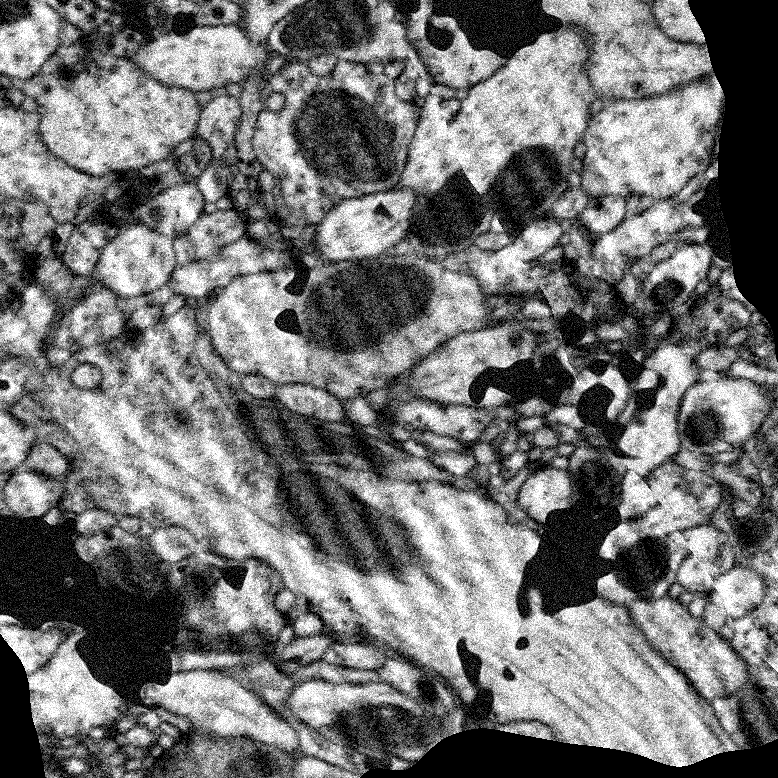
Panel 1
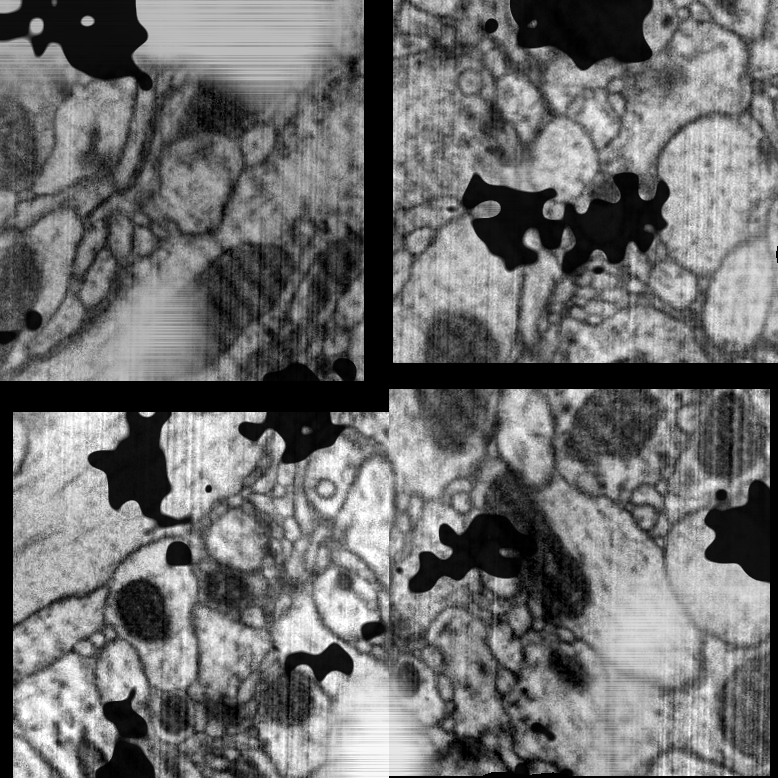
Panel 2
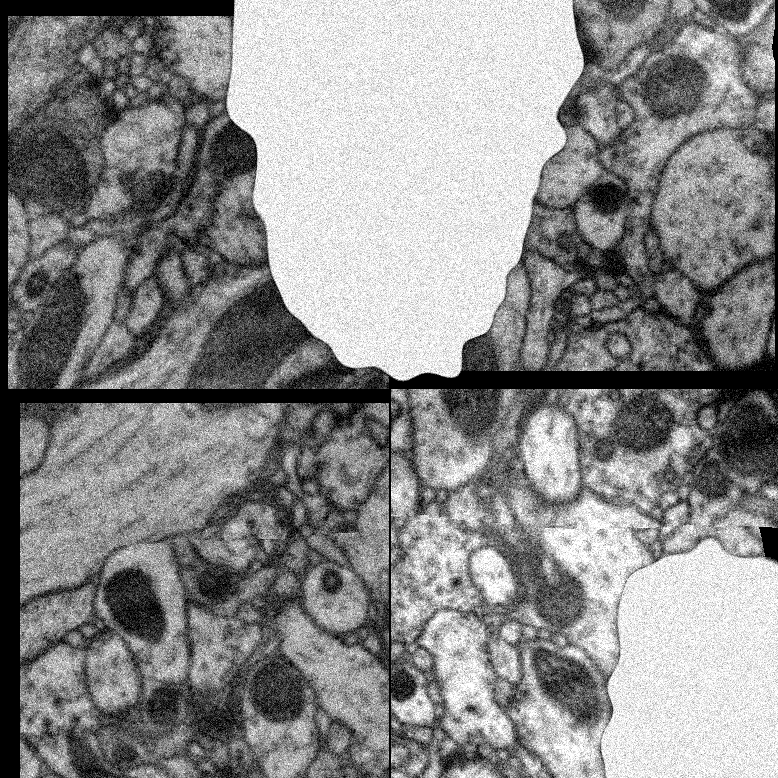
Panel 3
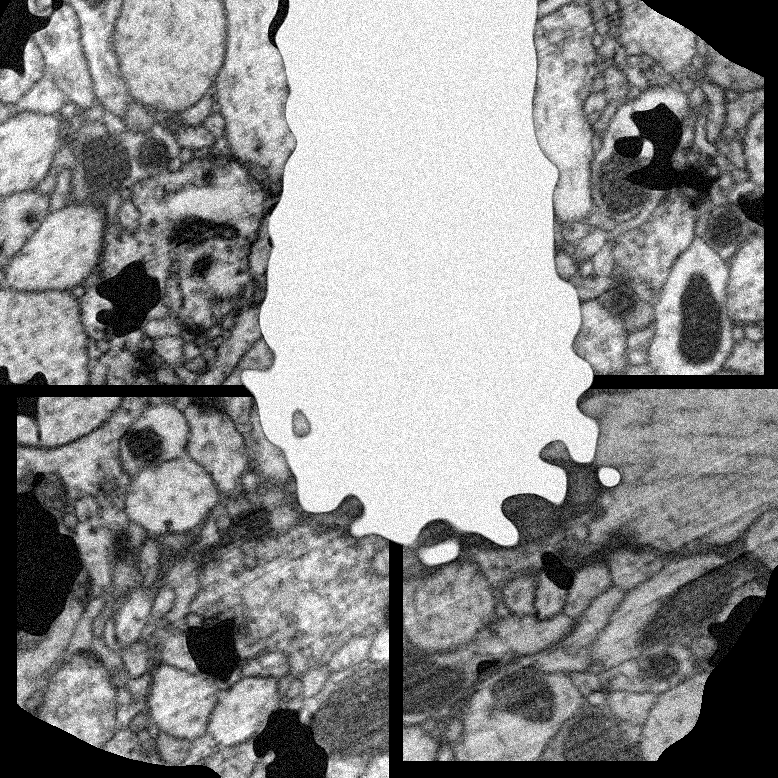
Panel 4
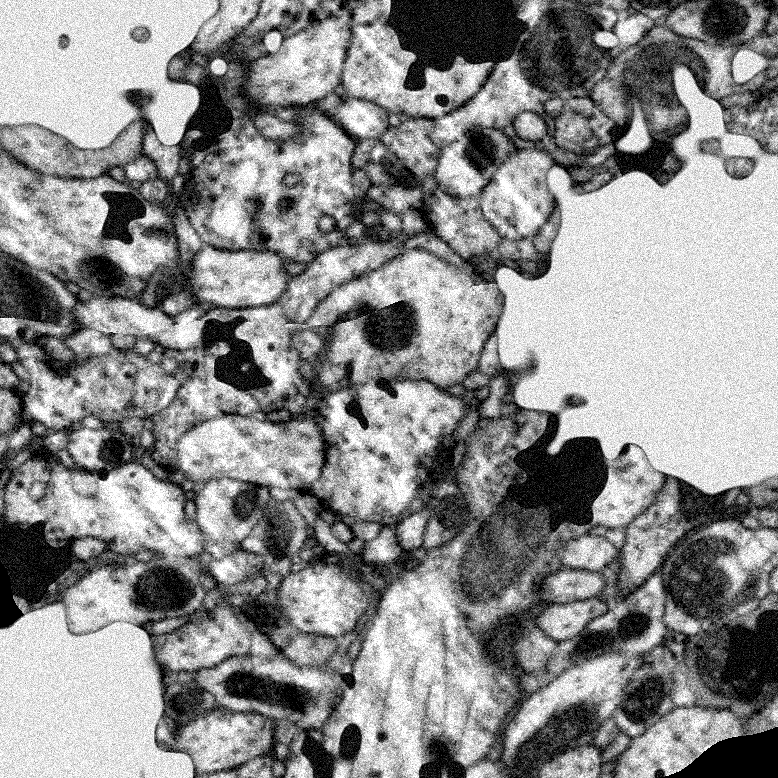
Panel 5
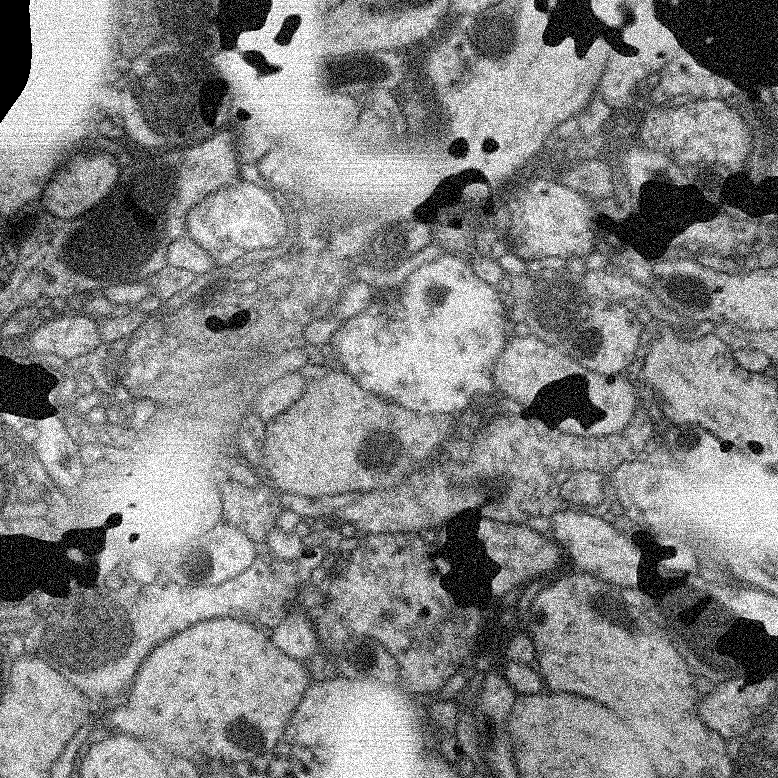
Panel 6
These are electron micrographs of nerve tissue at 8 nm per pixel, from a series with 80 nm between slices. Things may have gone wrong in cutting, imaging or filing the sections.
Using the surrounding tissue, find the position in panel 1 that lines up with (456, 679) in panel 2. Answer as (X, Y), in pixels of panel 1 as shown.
(656, 246)

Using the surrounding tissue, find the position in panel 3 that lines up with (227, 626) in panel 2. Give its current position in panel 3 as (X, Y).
(218, 617)

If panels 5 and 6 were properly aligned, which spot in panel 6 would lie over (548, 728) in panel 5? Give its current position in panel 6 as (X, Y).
(385, 20)

